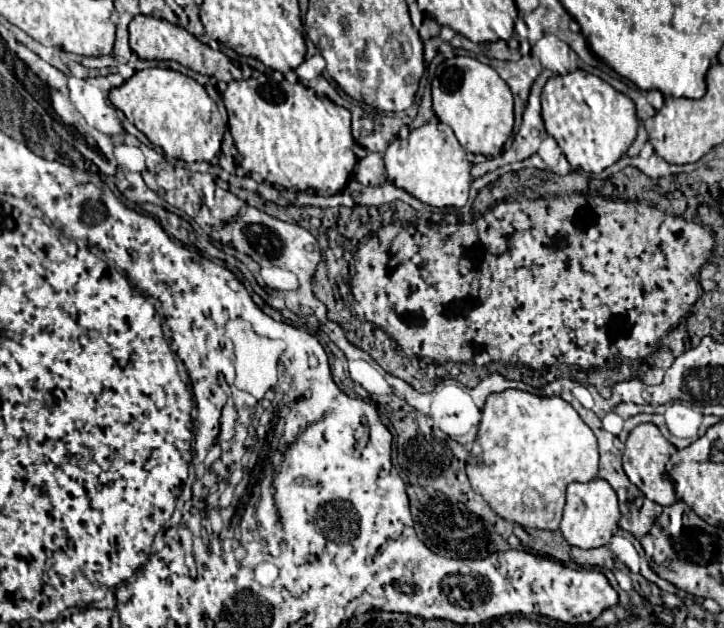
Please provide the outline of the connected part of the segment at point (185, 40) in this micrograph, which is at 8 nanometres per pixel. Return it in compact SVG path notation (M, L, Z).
M137 15L131 19L129 23L129 45L131 49L141 57L141 59L171 59L177 61L197 73L203 75L215 75L219 81L233 81L233 79L241 79L241 71L243 79L248 79L253 75L253 69L247 64L241 65L241 69L233 65L233 62L223 55L221 51L213 51L209 45L201 43L197 37L193 37L189 31L165 21L165 19L157 19L151 15Z

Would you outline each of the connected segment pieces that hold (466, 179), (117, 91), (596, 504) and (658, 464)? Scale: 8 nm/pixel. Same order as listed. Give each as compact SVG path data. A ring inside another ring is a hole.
M439 119L413 129L407 139L395 139L385 151L385 169L391 183L431 207L463 207L469 197L471 163L453 129Z
M161 67L137 71L121 87L111 89L109 101L121 109L153 145L161 147L167 157L183 161L211 161L220 153L225 129L218 128L225 125L217 104L207 95L203 85L179 71Z
M593 479L589 483L571 483L567 487L567 505L563 511L561 519L561 533L563 537L579 549L597 549L603 547L611 541L619 527L619 503L617 503L617 493L605 479Z
M643 423L643 425L637 425L627 441L625 441L625 451L623 451L623 469L629 477L629 481L633 485L637 485L647 499L659 503L659 505L673 505L677 501L675 497L675 487L673 487L673 481L669 479L667 471L665 471L665 465L671 457L671 451L673 451L673 445L661 435L661 431L653 425L653 423Z

